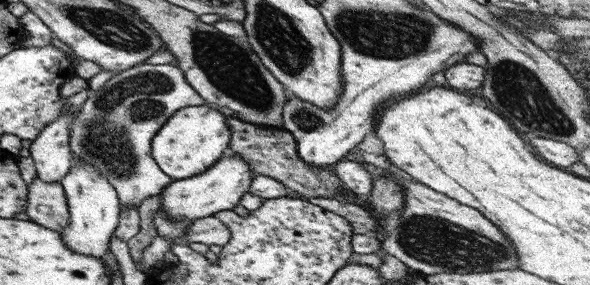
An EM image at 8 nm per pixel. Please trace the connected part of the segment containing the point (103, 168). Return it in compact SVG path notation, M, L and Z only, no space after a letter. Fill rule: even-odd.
M139 64L131 69L118 72L111 76L102 87L90 90L87 99L78 106L77 112L69 120L69 149L73 158L81 163L95 167L98 173L116 191L121 209L125 207L139 207L139 203L151 195L158 193L171 183L171 179L159 169L151 157L151 138L155 132L173 115L183 107L193 105L206 105L206 101L197 95L196 91L185 81L182 70L173 64Z

